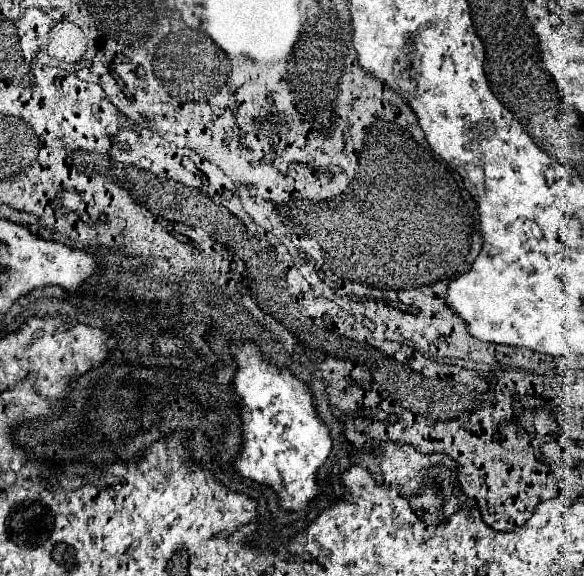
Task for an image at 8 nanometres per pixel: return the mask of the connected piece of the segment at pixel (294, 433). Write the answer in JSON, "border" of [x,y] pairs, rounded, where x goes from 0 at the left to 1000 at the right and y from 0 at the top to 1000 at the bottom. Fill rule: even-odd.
{"border":[[[430,594],[392,601],[392,608],[409,632],[399,681],[413,691],[416,726],[416,785],[402,816],[443,840],[467,844],[481,882],[515,885],[550,854],[539,823],[567,788],[563,743],[543,726],[533,677],[512,656],[450,625],[447,608]]]}

